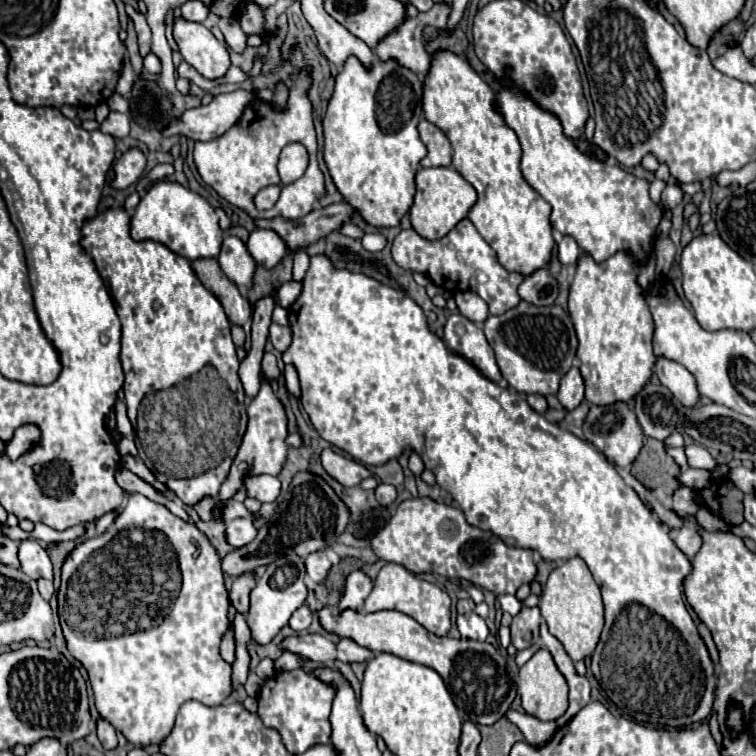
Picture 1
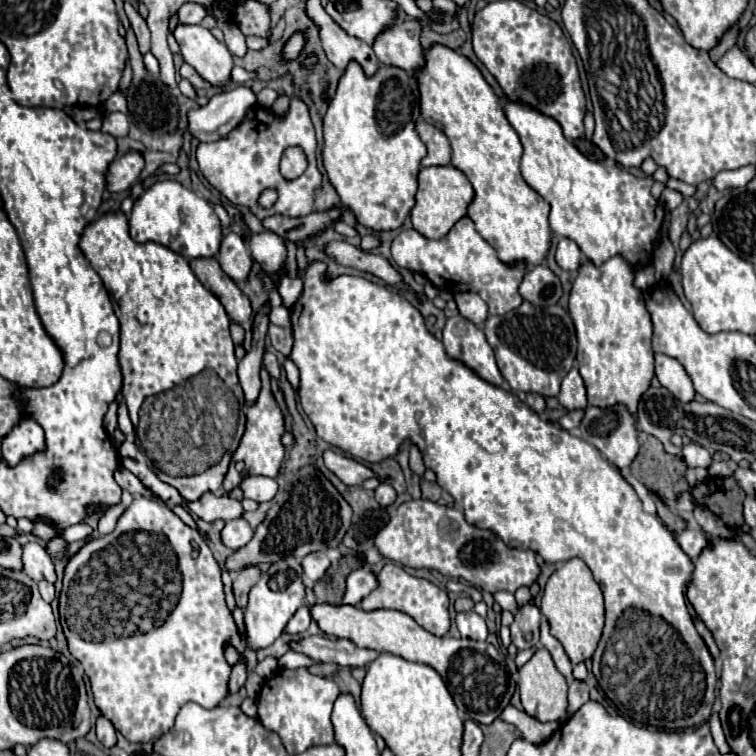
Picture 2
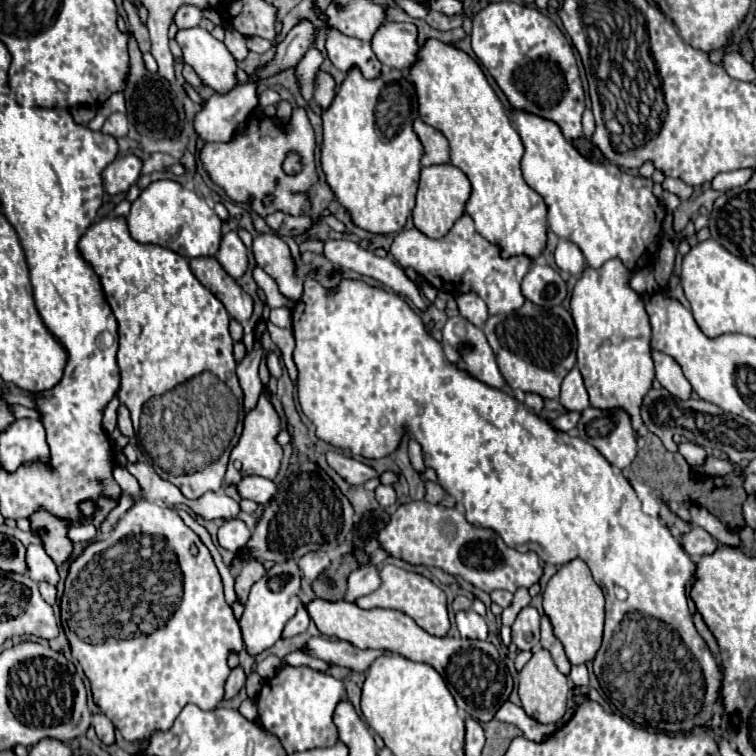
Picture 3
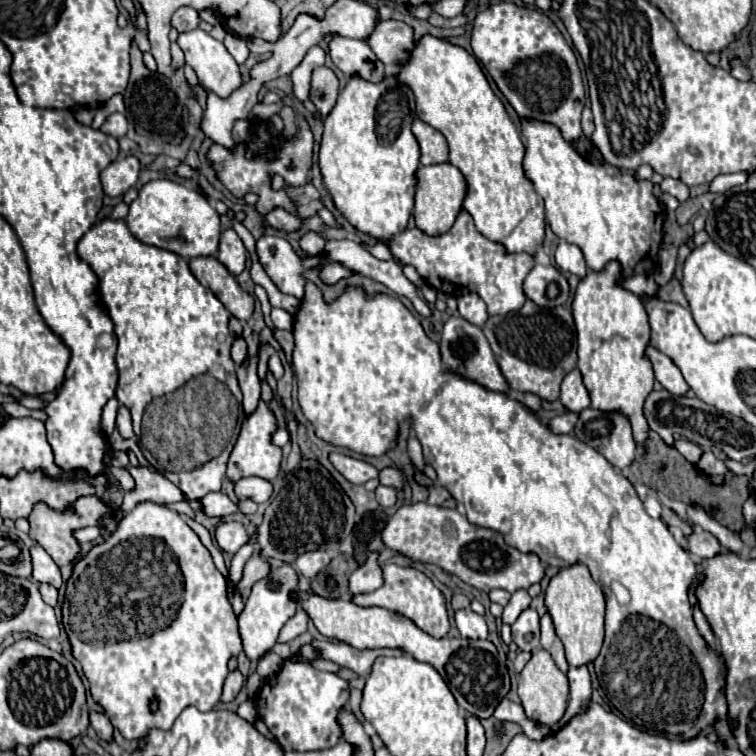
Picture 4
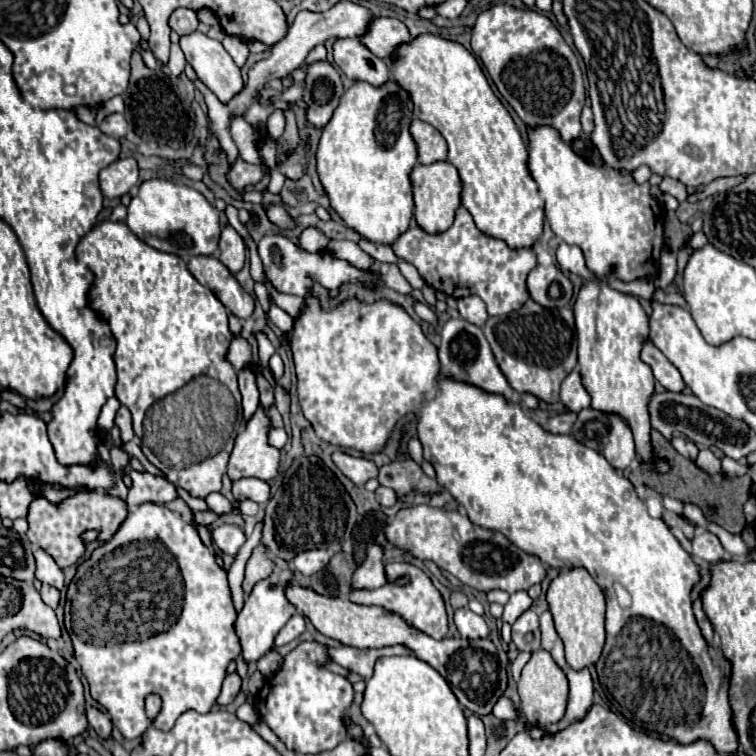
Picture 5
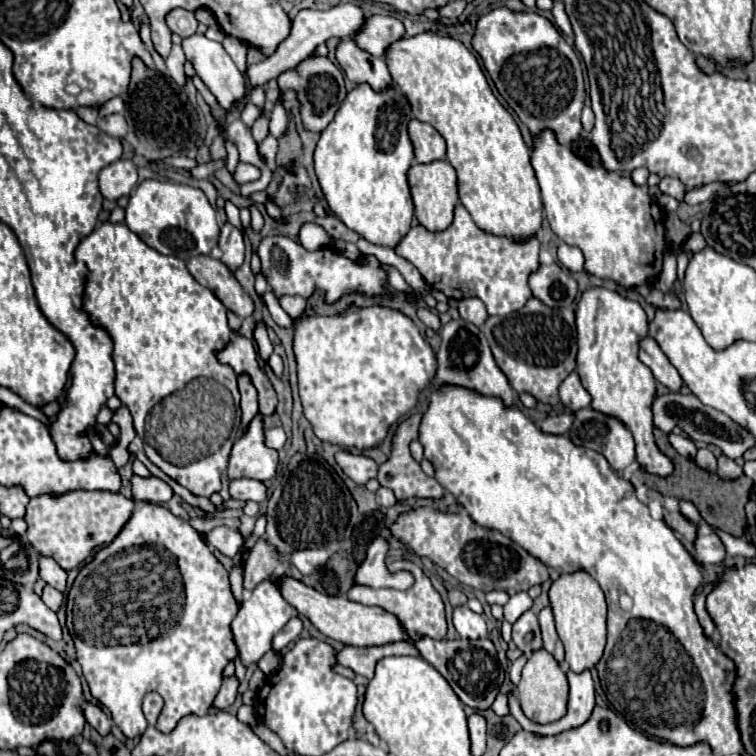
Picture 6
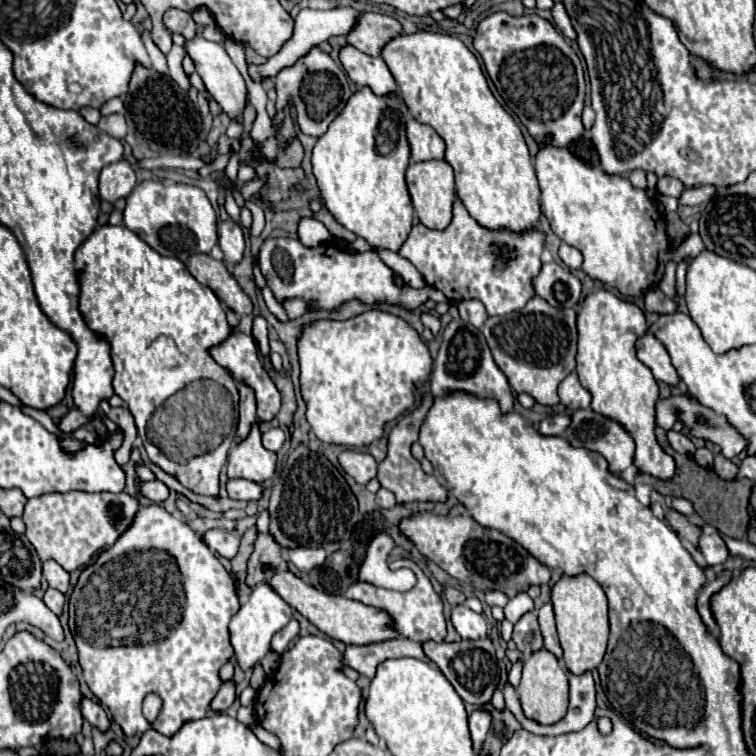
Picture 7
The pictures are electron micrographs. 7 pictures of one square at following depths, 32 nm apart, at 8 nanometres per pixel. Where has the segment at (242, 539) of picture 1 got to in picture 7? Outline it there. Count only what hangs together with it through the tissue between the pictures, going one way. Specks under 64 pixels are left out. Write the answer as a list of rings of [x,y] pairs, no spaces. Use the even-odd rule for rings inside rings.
[[[208,530],[204,534],[204,542],[208,544],[210,550],[214,550],[220,556],[232,560],[238,552],[240,536],[236,532],[230,532],[230,530]]]

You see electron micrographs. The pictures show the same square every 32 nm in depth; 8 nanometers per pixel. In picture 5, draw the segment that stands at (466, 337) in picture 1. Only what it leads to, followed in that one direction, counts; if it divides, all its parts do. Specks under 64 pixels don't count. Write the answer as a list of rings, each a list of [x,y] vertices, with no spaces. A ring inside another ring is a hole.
[[[450,318],[444,328],[442,328],[442,344],[438,348],[438,356],[440,356],[440,364],[442,364],[442,376],[454,378],[454,380],[462,380],[468,384],[474,384],[486,392],[494,392],[494,394],[502,394],[504,398],[512,398],[512,388],[508,384],[508,380],[504,378],[504,374],[500,372],[494,354],[488,346],[488,340],[484,336],[484,332],[466,322],[464,318]]]

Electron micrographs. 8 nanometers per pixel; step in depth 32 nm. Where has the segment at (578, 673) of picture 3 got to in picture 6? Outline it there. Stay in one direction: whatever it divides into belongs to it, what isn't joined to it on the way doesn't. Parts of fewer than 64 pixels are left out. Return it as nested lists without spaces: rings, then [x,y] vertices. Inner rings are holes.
[[[568,670],[568,682],[570,682],[570,700],[568,700],[568,712],[564,718],[560,718],[558,722],[554,724],[536,724],[532,720],[528,720],[524,716],[524,712],[520,710],[520,704],[518,700],[508,694],[510,698],[510,710],[512,710],[512,716],[520,722],[520,726],[528,732],[538,732],[538,734],[544,734],[544,736],[554,736],[554,734],[560,734],[564,730],[570,730],[570,728],[576,728],[580,724],[584,724],[588,718],[590,718],[590,712],[592,708],[596,706],[594,704],[594,682],[592,682],[592,676],[588,670],[576,674],[572,670]]]

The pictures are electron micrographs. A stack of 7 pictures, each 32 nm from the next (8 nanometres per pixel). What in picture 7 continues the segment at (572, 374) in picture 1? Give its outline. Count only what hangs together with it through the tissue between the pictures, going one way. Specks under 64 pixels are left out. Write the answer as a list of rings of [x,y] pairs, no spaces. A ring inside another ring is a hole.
[[[576,372],[568,374],[568,376],[562,380],[562,384],[560,384],[560,388],[558,388],[558,396],[560,396],[560,402],[562,402],[568,410],[572,410],[572,412],[576,412],[576,410],[580,410],[580,408],[588,408],[588,406],[590,406],[590,398],[592,398],[590,392],[580,384]]]

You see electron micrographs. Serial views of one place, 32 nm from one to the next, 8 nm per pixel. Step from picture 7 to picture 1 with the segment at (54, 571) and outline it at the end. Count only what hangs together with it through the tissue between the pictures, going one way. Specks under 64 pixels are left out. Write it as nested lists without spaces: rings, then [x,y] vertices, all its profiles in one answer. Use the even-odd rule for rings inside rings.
[[[36,540],[18,542],[18,558],[20,558],[20,570],[30,578],[52,580],[52,562],[46,550]]]

